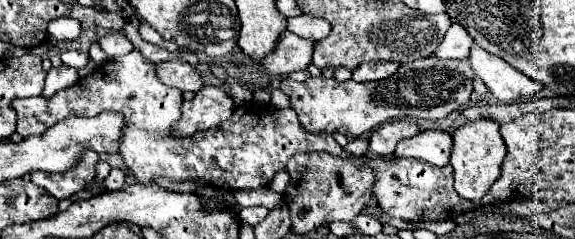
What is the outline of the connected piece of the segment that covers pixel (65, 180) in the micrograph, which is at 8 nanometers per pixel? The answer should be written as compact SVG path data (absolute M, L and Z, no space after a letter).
M86 150L82 154L84 154L82 160L78 160L78 164L70 172L58 172L58 174L30 172L30 180L42 186L48 194L52 194L58 200L68 198L74 192L84 190L84 186L96 176L96 164L100 156L94 150Z

